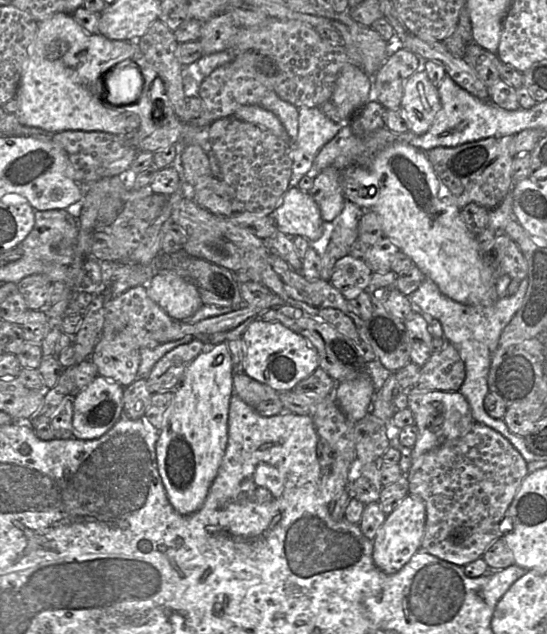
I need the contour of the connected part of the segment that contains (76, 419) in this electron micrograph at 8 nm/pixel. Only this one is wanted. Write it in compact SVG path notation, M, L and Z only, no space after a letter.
M97 375L73 400L72 438L101 437L123 415L124 387Z

